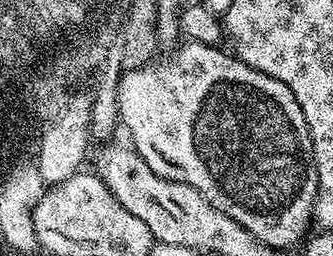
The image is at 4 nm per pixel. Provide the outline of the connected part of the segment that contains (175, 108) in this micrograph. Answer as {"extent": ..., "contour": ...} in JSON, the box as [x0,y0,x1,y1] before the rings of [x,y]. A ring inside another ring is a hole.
{"extent":[117,40,317,229],"contour":[[[186,40],[184,44],[178,44],[173,50],[178,49],[170,57],[163,58],[162,61],[153,59],[146,65],[137,69],[126,69],[121,74],[121,81],[118,84],[117,116],[123,127],[125,124],[125,129],[129,132],[130,137],[128,140],[131,142],[132,148],[136,149],[137,154],[143,159],[143,163],[147,163],[147,167],[151,167],[151,171],[155,171],[155,175],[159,175],[163,179],[188,183],[191,187],[195,187],[195,191],[199,191],[199,195],[203,195],[203,199],[207,199],[207,203],[211,203],[211,207],[215,207],[215,211],[223,211],[223,215],[227,215],[231,219],[239,219],[239,223],[243,223],[244,229],[247,228],[245,221],[251,221],[253,217],[271,219],[271,217],[281,217],[285,211],[289,211],[291,205],[303,207],[301,191],[311,193],[311,201],[315,201],[317,198],[317,168],[313,162],[313,140],[309,134],[307,119],[303,119],[303,107],[299,107],[299,99],[295,99],[295,95],[291,95],[290,87],[285,86],[279,79],[272,78],[271,75],[264,74],[263,71],[238,60],[232,52],[224,53],[221,47],[190,40]]]}

